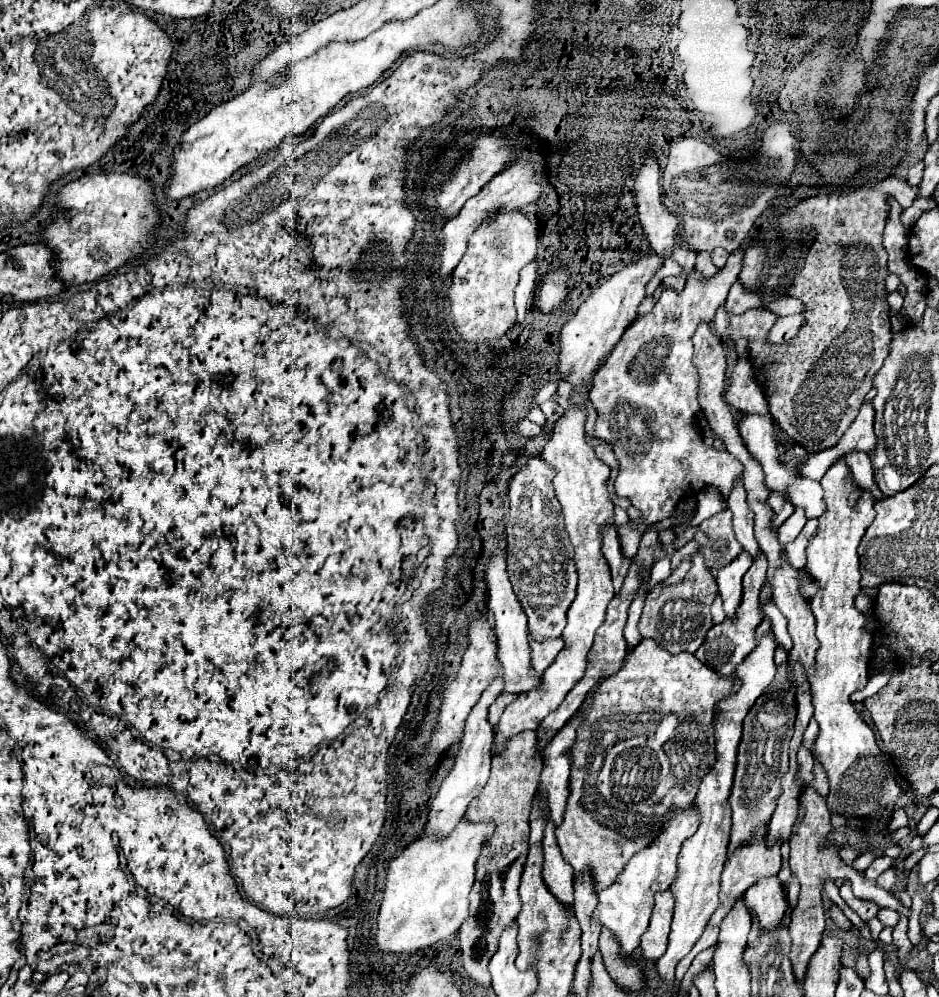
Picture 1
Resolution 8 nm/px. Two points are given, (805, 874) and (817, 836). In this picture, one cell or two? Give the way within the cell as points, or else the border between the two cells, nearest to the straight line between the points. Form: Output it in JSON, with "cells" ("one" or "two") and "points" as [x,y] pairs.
{"cells":"one","points":[[809,856]]}

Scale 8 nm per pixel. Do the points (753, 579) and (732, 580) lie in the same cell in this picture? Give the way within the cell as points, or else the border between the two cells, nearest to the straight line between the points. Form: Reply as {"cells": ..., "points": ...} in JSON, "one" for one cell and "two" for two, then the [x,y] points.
{"cells":"two","points":[[727,617],[734,617],[741,604],[743,596],[742,580],[744,574],[752,565],[753,557]]}

